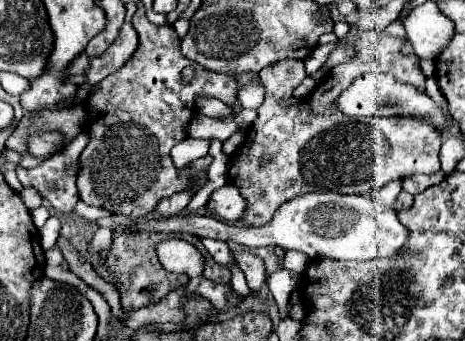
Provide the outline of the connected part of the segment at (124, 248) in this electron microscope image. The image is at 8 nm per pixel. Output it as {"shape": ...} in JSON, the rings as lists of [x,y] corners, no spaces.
{"shape":[[[122,233],[112,239],[112,249],[106,257],[106,267],[116,277],[116,289],[120,293],[120,303],[126,313],[136,311],[144,305],[156,303],[162,297],[166,297],[166,293],[188,283],[188,275],[168,273],[160,265],[156,257],[156,243],[164,239],[168,239],[166,233],[164,235],[162,233]]]}

